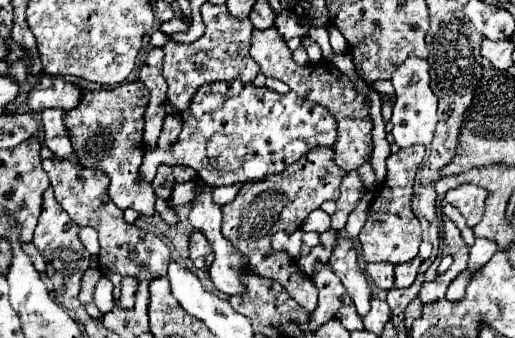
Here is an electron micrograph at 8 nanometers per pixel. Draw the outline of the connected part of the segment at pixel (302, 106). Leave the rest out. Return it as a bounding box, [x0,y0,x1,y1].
[138,81,336,187]

